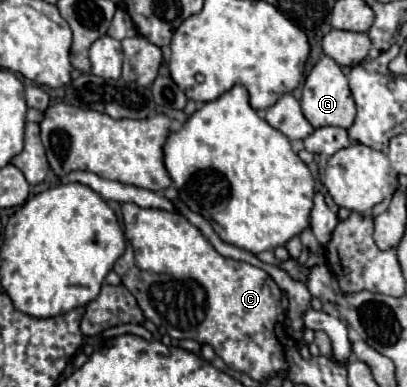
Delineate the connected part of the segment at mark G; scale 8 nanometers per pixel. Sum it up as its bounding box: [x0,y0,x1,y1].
[301,56,355,128]

